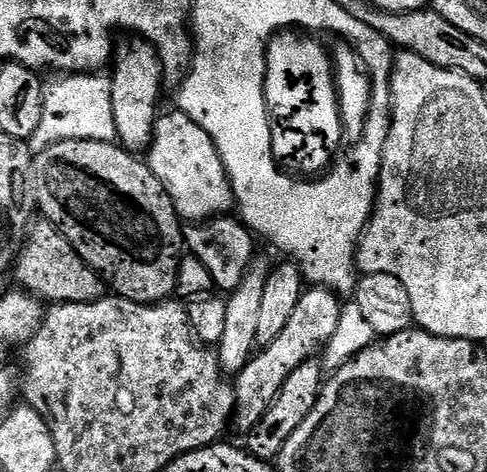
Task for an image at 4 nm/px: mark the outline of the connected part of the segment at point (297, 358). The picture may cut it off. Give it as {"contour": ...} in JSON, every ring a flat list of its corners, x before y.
{"contour":[[310,286,305,289,296,302,296,311,288,326,276,337,268,347,261,349,244,366,242,372,237,373,234,385,234,418,233,427,239,428,242,434,249,434,257,428,264,414,278,400,284,382,294,370,306,360,315,359,325,349,326,344,336,334,336,326,342,317,343,301,326,287]]}

